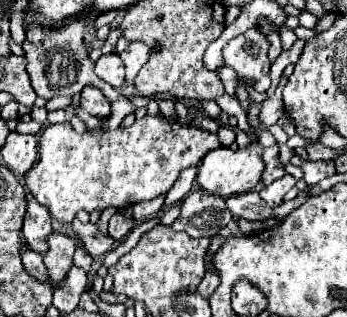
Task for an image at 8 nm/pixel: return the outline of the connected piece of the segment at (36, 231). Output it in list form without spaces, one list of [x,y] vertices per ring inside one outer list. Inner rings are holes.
[[[36,199],[28,201],[28,209],[24,215],[24,225],[22,225],[26,243],[32,251],[36,253],[46,253],[48,251],[48,243],[46,239],[52,233],[52,225],[50,225],[50,211],[46,211],[46,207],[42,207]]]

